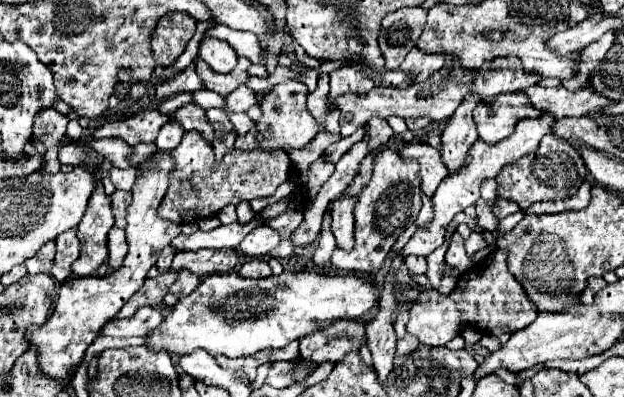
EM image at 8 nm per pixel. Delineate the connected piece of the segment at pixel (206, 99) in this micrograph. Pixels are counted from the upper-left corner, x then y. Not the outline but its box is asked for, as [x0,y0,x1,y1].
[195,89,225,109]

